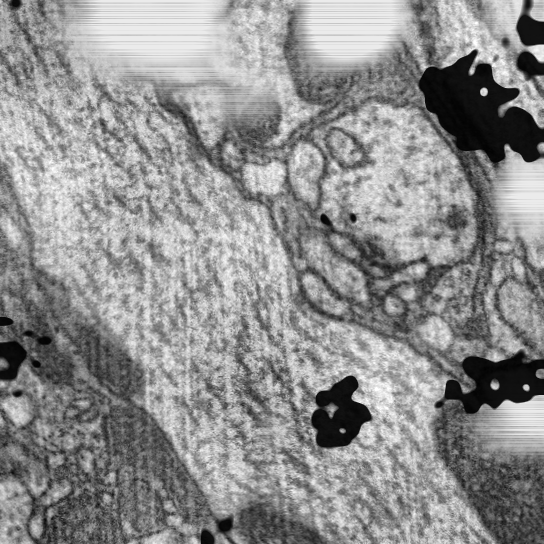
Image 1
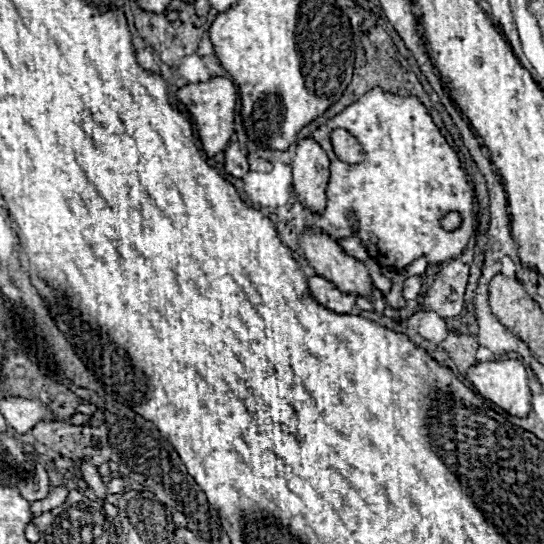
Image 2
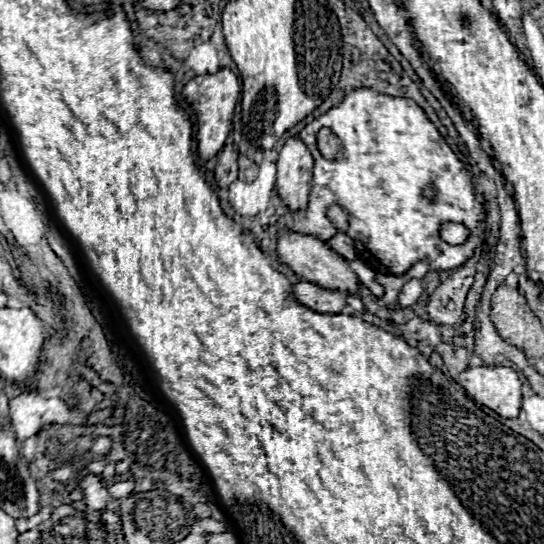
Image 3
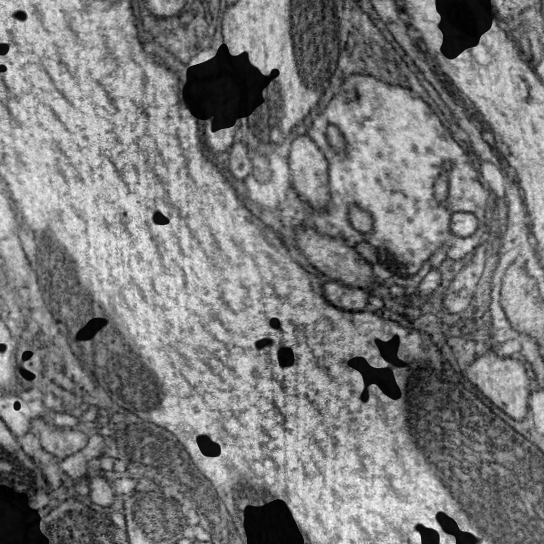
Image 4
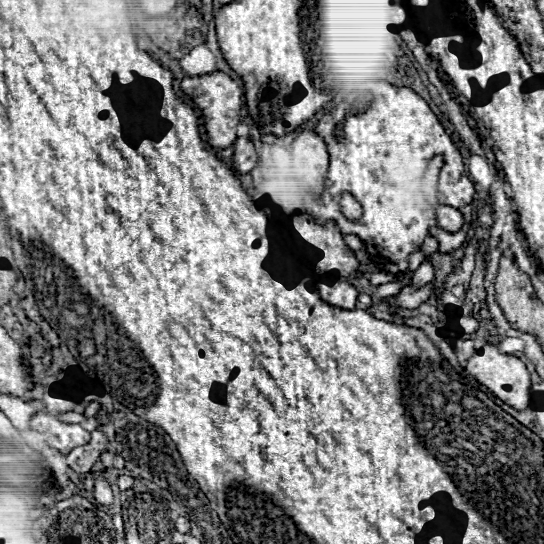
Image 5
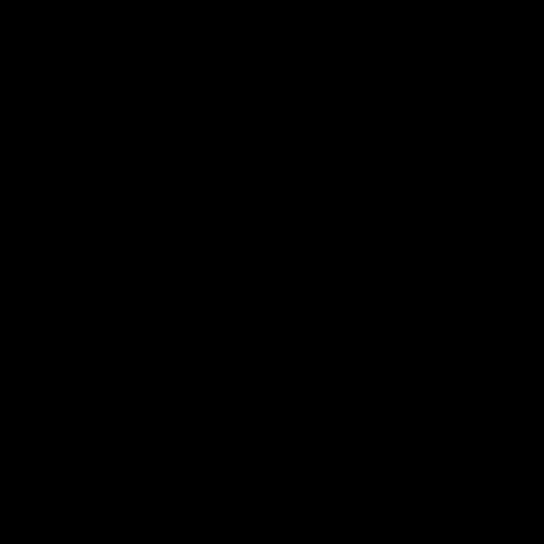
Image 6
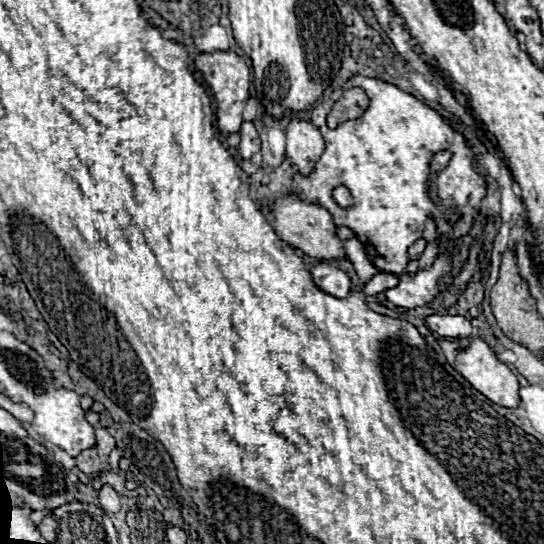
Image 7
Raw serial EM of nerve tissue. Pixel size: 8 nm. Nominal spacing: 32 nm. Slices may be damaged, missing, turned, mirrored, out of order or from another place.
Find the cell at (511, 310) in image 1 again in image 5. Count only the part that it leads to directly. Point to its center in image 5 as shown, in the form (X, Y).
(515, 293)

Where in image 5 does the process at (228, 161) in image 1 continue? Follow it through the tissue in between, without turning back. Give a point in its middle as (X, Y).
(245, 154)

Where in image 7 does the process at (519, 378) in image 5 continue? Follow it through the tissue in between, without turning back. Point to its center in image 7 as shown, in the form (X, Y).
(490, 376)

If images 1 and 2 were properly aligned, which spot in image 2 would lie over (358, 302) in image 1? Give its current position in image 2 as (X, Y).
(363, 299)

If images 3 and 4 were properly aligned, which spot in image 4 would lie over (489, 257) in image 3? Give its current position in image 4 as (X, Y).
(497, 244)

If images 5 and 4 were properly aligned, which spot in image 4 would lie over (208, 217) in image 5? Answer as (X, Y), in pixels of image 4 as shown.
(203, 221)

